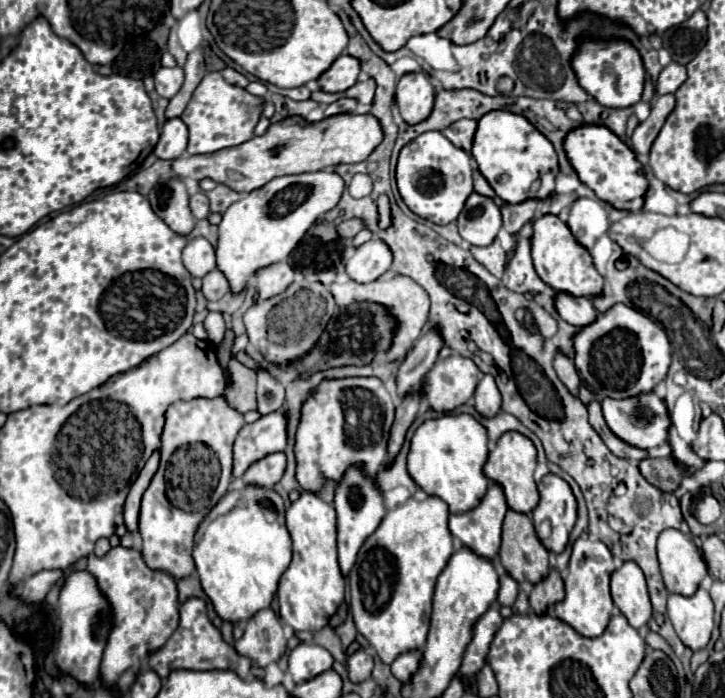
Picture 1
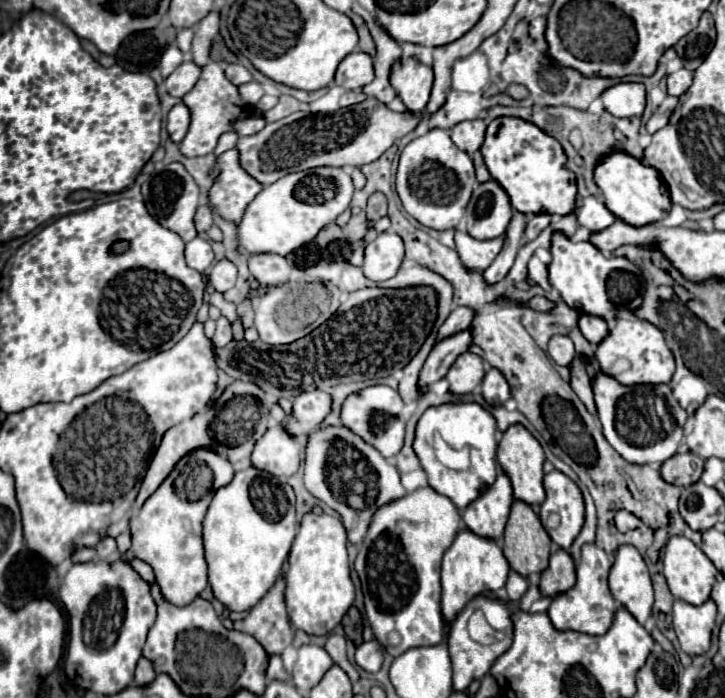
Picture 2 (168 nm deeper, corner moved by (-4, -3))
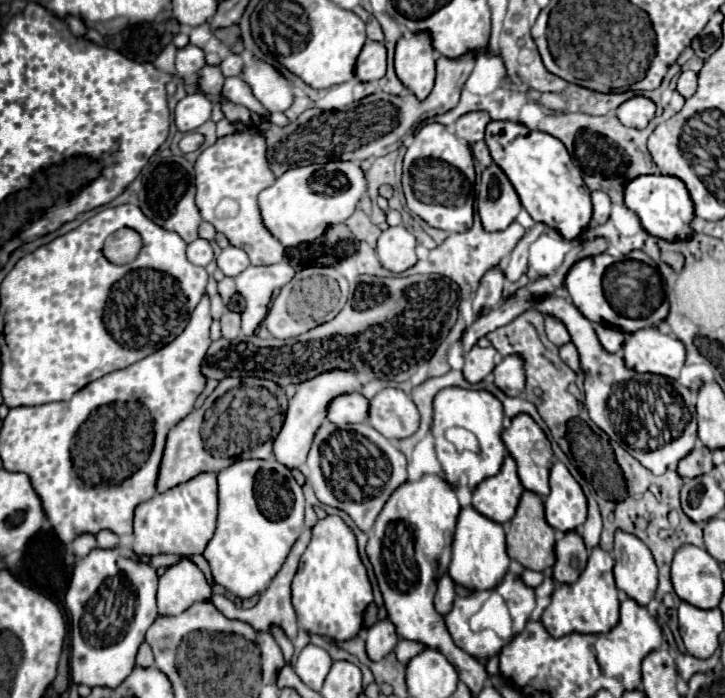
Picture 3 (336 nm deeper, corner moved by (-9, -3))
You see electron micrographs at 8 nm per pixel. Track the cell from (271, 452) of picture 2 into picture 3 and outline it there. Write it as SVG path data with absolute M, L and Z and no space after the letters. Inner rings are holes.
M326 370L326 374L318 374L318 378L310 378L310 382L298 384L298 390L290 400L284 426L278 438L274 440L276 460L288 468L300 468L306 462L306 456L312 446L314 434L318 432L318 426L322 426L322 422L326 420L326 410L330 402L342 394L350 394L360 388L362 388L362 382L358 374L350 374L350 370Z

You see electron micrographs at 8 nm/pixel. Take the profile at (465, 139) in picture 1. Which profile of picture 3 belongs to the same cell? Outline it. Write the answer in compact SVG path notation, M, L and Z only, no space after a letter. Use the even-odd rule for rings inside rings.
M468 112L468 114L464 114L462 118L456 120L454 132L460 138L464 138L466 142L474 144L474 142L484 140L484 128L486 128L488 122L490 122L488 112Z

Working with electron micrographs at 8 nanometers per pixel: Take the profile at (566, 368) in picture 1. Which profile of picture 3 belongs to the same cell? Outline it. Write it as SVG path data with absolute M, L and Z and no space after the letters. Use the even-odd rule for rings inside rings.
M544 316L544 326L546 326L546 336L550 338L550 342L554 342L556 346L562 346L566 342L570 342L570 334L566 330L566 326L554 318L554 316Z

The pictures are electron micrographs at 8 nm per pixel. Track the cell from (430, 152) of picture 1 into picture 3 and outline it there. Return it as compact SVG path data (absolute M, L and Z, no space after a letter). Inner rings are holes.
M428 122L416 130L414 142L408 146L408 150L404 154L402 186L404 186L408 210L418 214L430 226L440 228L444 232L466 232L472 226L472 218L474 218L474 160L472 160L472 150L470 150L468 142L462 142L462 138L458 138L456 134L450 134L446 130L446 126L442 126L438 122Z

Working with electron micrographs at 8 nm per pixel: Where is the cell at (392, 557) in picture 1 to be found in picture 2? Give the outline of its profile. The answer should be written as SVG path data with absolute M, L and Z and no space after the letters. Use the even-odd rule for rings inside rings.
M419 488L401 500L383 506L375 512L369 532L357 550L355 570L361 580L365 614L369 626L373 630L375 640L383 646L387 654L393 658L401 656L405 650L415 646L433 646L445 638L443 618L441 618L441 584L439 570L445 550L453 544L453 538L459 534L459 510L457 506L443 494L433 488Z

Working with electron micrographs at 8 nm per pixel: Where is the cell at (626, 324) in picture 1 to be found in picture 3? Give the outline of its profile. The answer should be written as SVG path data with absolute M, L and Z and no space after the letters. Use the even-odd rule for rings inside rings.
M644 328L626 336L624 362L636 372L652 372L676 380L684 360L684 344L666 334L660 334L656 328Z

